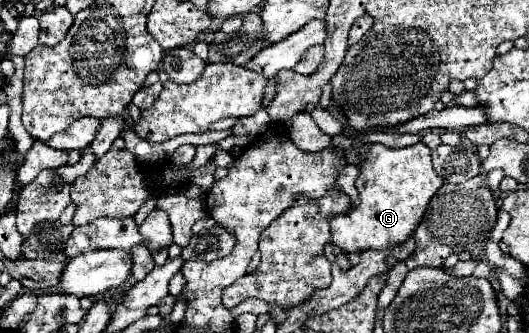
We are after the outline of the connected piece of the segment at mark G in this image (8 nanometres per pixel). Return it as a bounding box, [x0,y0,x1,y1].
[330,142,442,254]

